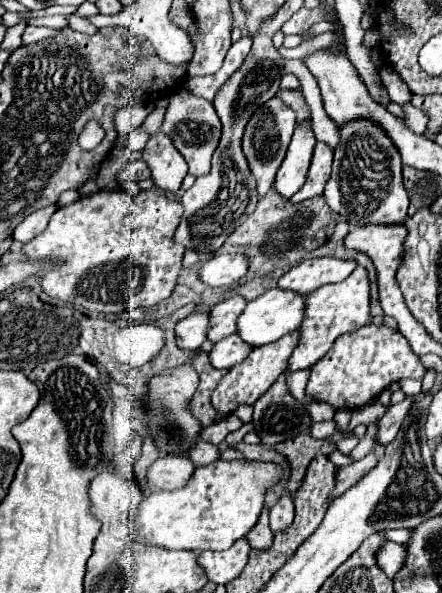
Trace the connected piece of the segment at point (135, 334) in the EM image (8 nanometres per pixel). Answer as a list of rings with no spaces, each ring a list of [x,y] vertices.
[[[154,324],[128,326],[114,334],[114,358],[130,366],[150,362],[162,350],[164,332]]]

